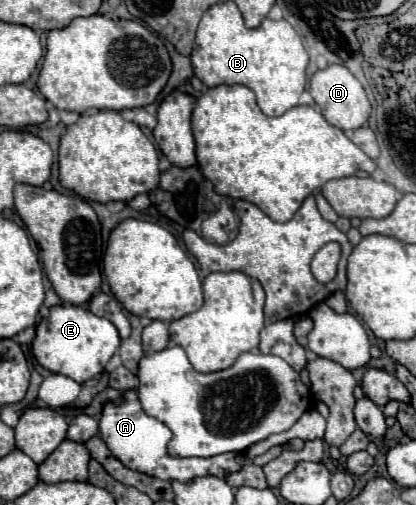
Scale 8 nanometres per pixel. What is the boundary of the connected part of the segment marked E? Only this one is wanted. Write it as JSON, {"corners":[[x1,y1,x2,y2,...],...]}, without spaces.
{"corners":[[62,304,52,306,50,316,36,326,32,352,42,368,54,374,70,376,72,380,78,380,78,384,84,384,86,380,100,376,104,372,108,360,118,350,118,346,120,336,110,320,94,316,90,310,82,306]]}

